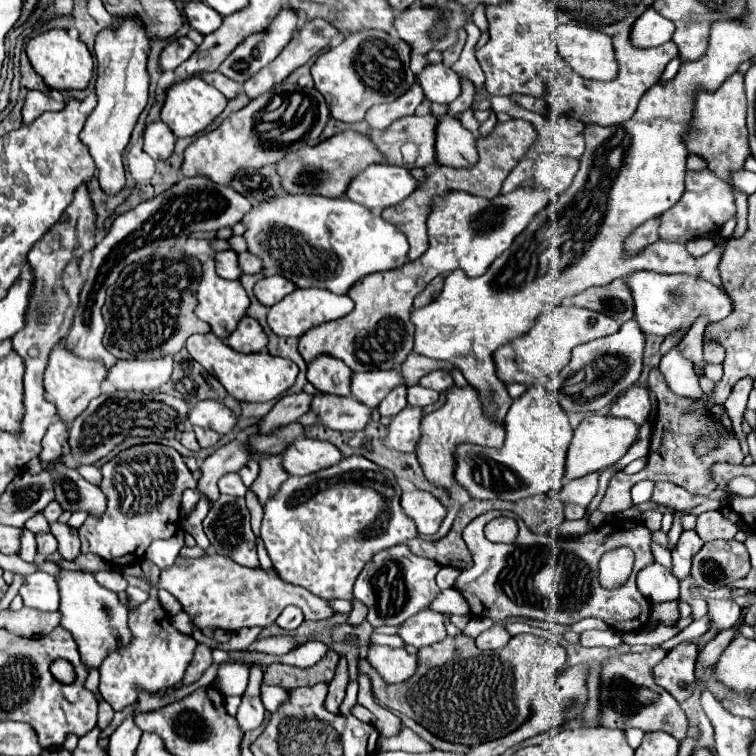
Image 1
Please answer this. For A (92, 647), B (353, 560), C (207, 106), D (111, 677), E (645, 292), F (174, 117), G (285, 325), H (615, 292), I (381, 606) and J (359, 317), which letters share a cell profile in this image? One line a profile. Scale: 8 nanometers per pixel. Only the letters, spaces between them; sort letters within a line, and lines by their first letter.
A
B
C F
D
E
G
H
I
J

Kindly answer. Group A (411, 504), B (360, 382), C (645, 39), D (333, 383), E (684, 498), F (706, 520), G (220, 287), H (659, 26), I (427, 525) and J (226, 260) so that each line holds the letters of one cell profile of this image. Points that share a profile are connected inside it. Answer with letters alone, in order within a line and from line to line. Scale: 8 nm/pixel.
A I
B
C H
D
E
F
G
J

